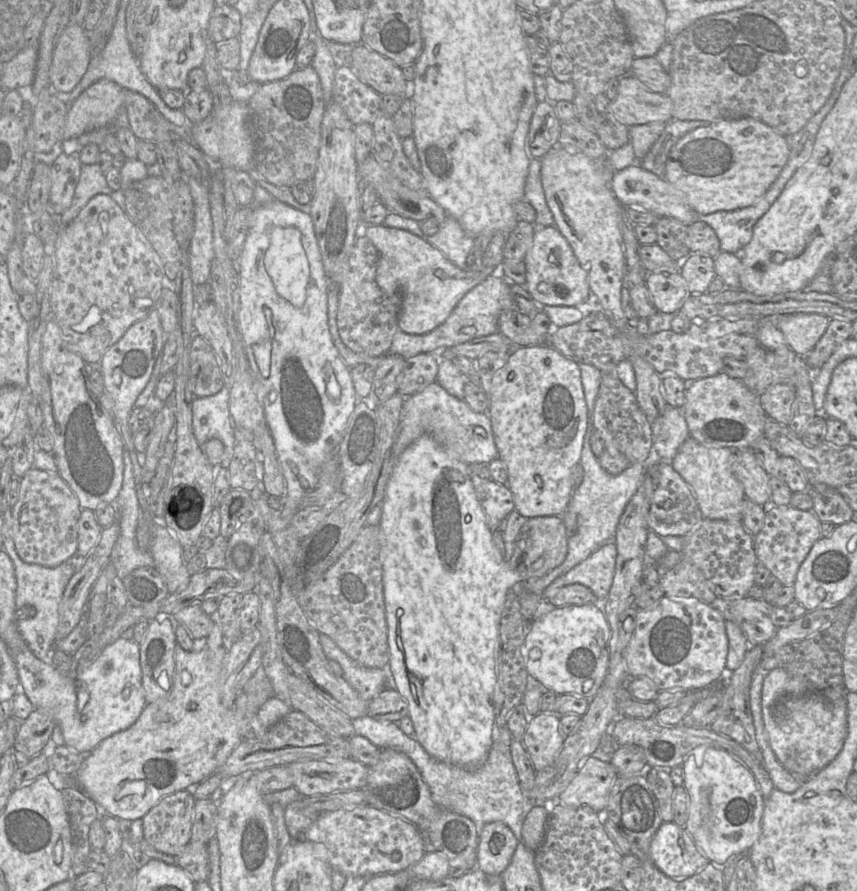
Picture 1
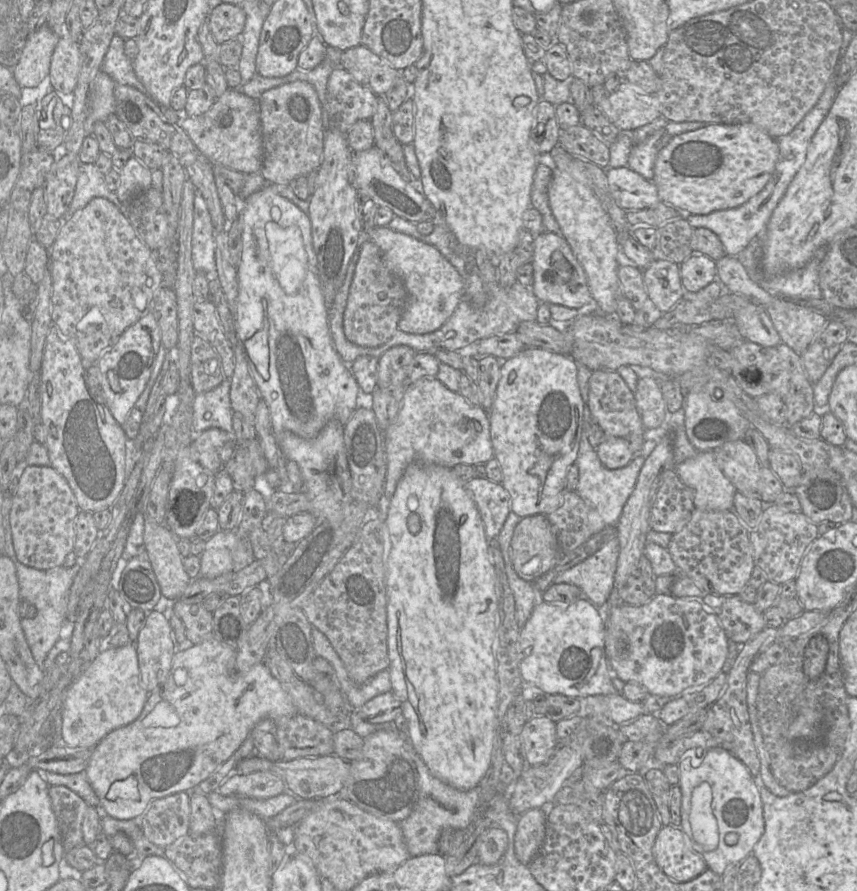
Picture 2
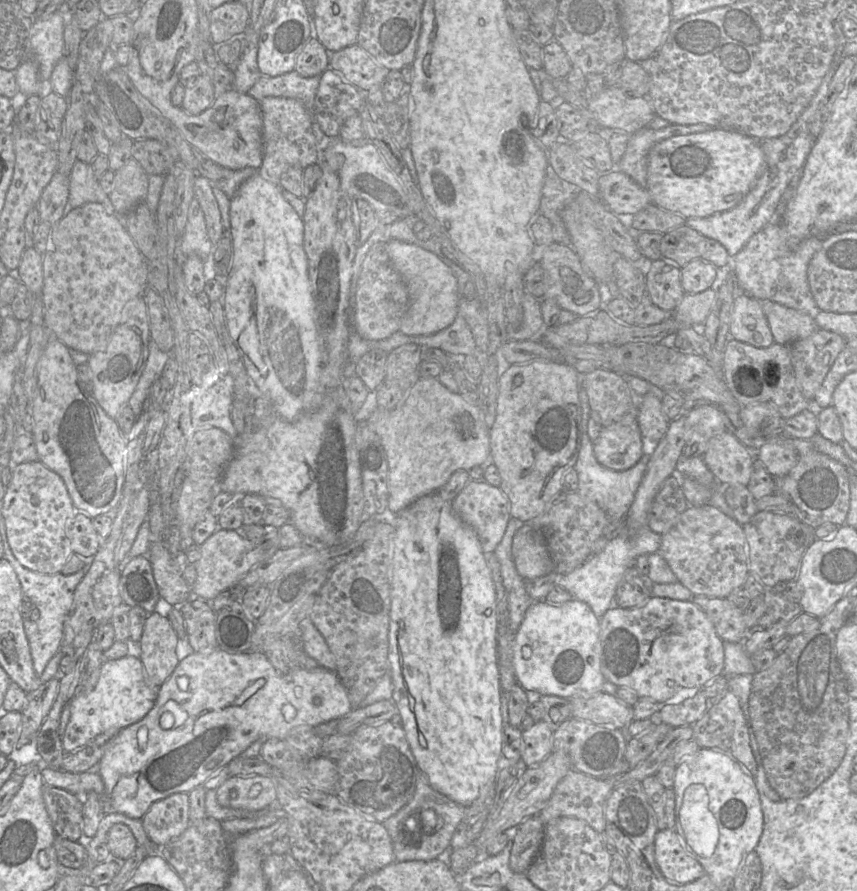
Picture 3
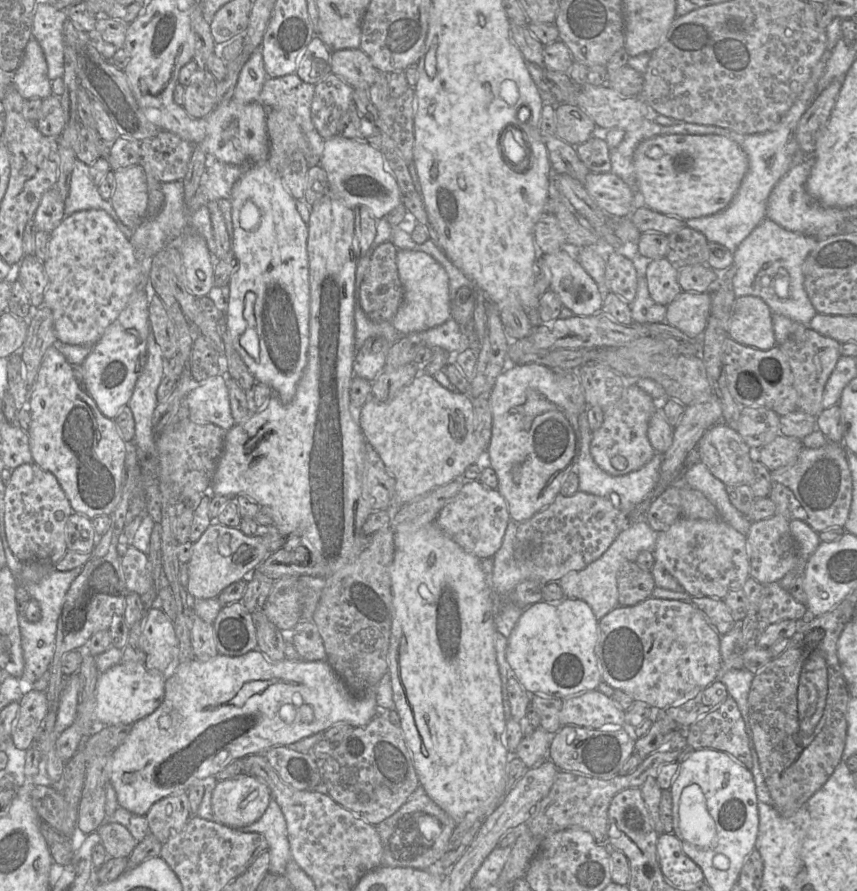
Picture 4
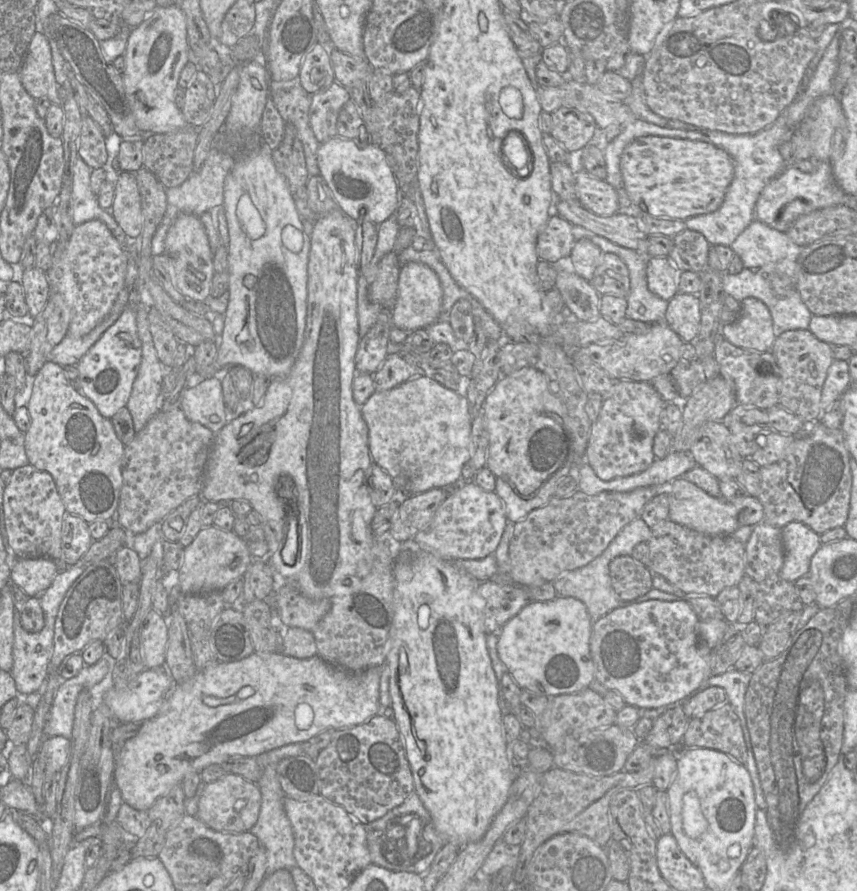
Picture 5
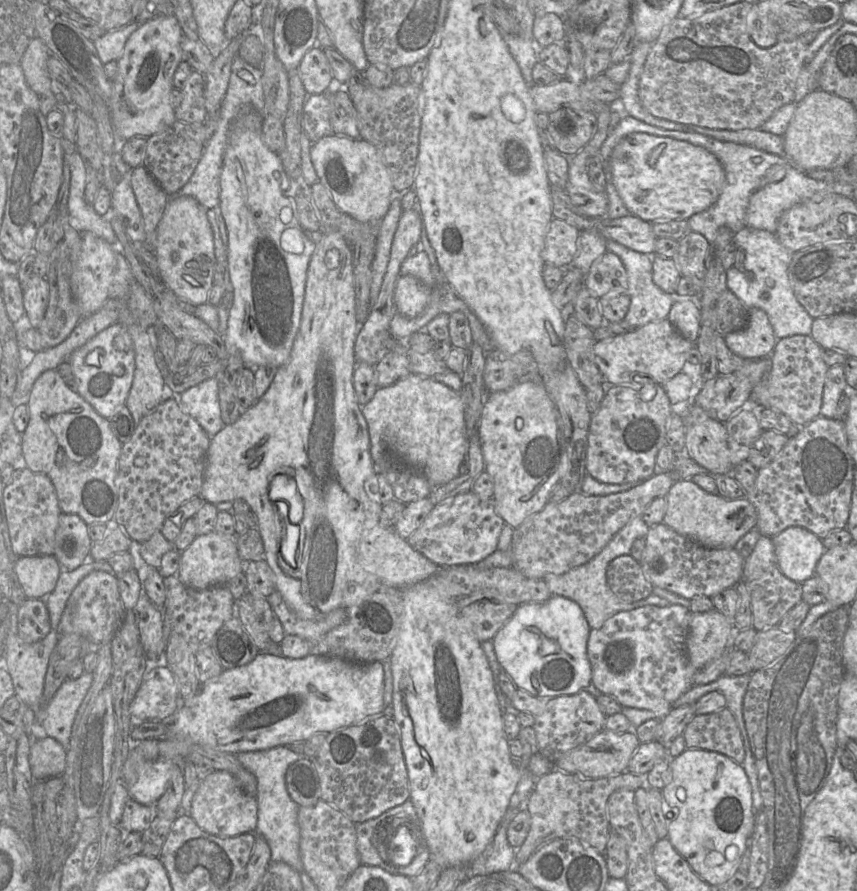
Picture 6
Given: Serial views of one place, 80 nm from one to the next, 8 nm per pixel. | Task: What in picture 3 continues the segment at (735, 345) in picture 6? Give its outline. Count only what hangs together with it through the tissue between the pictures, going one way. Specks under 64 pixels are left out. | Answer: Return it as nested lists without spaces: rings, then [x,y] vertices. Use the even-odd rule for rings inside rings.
[[[738,292],[732,309],[730,337],[759,348],[766,348],[774,343],[760,301]]]

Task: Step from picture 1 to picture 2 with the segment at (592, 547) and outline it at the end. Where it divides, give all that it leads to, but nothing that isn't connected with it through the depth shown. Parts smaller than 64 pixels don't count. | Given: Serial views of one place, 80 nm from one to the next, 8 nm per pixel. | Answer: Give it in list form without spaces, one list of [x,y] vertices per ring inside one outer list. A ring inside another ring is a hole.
[[[578,364],[577,368],[577,381],[584,404],[583,411],[583,429],[580,438],[578,455],[575,460],[575,465],[578,467],[579,480],[576,491],[581,498],[583,498],[591,507],[588,515],[588,521],[591,529],[591,534],[596,534],[607,526],[616,525],[624,505],[632,494],[636,485],[640,470],[645,463],[648,456],[636,454],[631,462],[618,469],[608,469],[599,460],[596,450],[589,443],[589,431],[592,423],[591,412],[589,409],[588,392],[589,392],[589,379],[592,371],[583,364]]]

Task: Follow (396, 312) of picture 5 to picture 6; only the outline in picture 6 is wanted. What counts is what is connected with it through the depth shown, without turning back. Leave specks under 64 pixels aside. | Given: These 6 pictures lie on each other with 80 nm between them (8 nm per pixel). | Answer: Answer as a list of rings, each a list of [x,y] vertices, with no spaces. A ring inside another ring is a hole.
[[[400,275],[394,290],[396,312],[406,318],[415,318],[426,308],[431,289],[419,279],[410,275]]]

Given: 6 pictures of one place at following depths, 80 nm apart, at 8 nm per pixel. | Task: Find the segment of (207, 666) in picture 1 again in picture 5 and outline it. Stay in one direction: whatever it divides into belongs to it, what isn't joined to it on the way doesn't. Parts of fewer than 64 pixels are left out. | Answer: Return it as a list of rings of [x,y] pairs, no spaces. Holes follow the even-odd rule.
[[[255,651],[253,654],[239,661],[218,662],[216,665],[211,665],[203,670],[197,670],[189,680],[183,683],[177,683],[172,695],[165,703],[165,708],[154,718],[142,722],[138,734],[124,743],[119,751],[112,782],[120,789],[124,803],[130,805],[134,809],[147,811],[157,799],[169,792],[175,785],[180,784],[184,776],[191,771],[200,772],[209,765],[220,765],[233,756],[256,757],[257,755],[274,748],[291,743],[308,741],[320,732],[329,728],[351,728],[363,724],[375,715],[383,716],[386,707],[381,706],[379,703],[380,676],[381,667],[372,667],[360,673],[350,673],[329,665],[319,656],[308,659],[299,659],[285,655],[281,651],[274,653]]]

